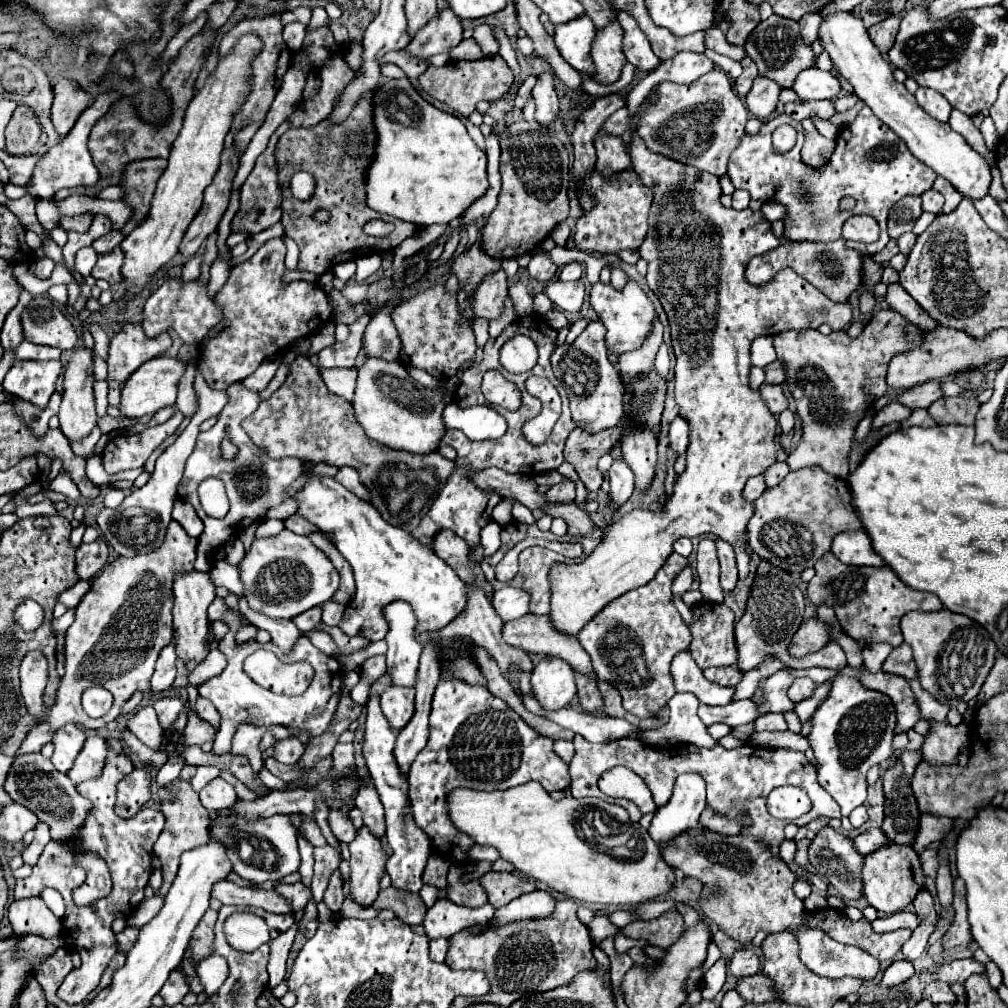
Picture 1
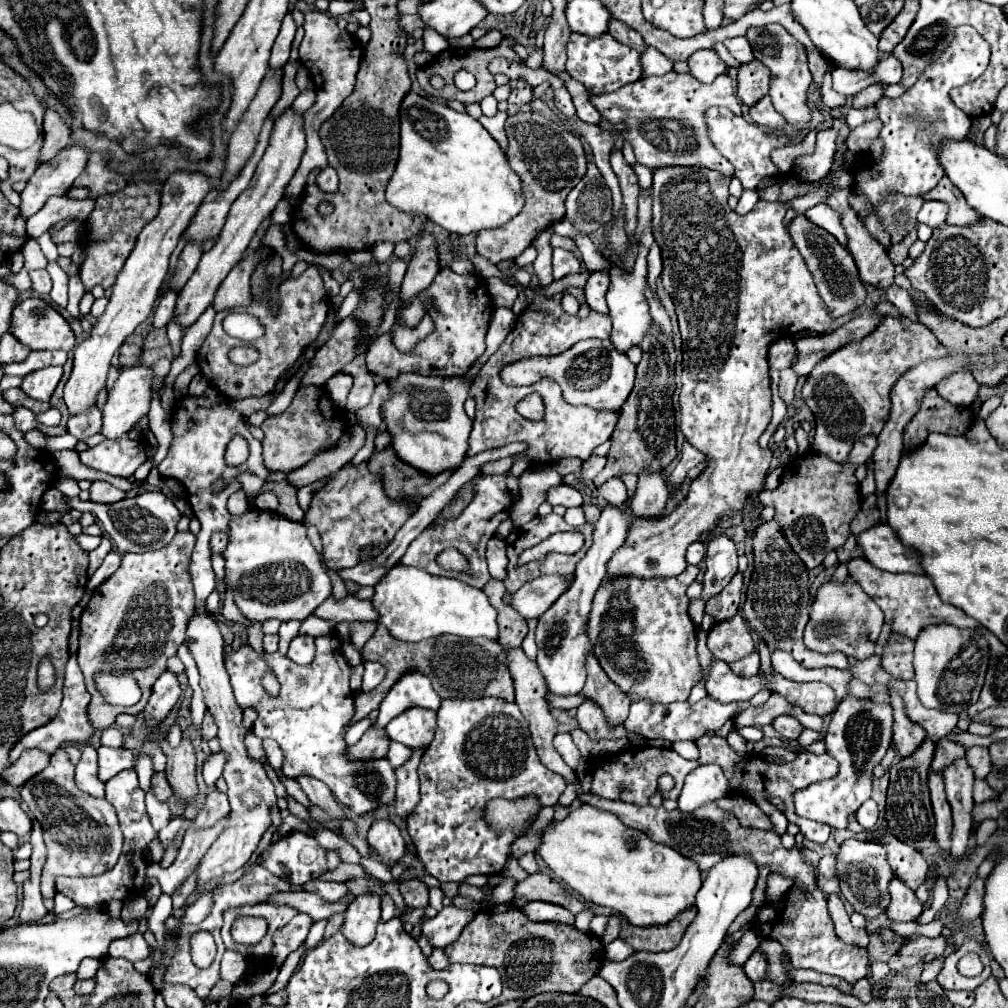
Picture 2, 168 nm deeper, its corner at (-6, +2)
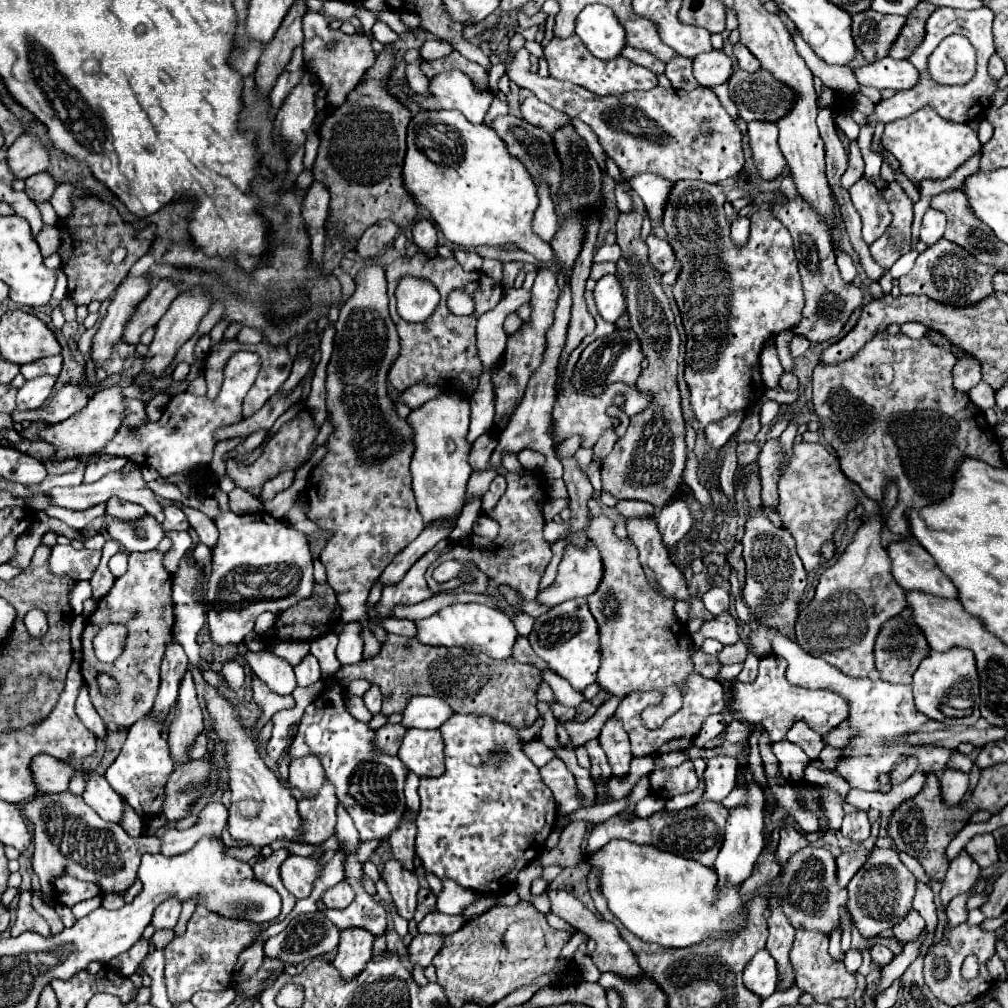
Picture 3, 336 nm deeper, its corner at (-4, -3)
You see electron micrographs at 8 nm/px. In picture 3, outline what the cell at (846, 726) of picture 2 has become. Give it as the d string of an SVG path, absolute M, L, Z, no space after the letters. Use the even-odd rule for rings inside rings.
M856 811L856 813L844 815L842 833L846 837L850 837L852 841L864 841L864 839L868 839L870 837L870 821L868 821L866 813L864 811Z

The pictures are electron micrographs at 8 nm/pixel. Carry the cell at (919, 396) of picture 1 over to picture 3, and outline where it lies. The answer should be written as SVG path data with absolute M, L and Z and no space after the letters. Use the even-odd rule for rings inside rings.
M964 355L962 359L958 359L954 365L954 373L952 373L954 387L958 387L958 391L970 391L970 387L980 383L980 379L982 379L980 369L982 369L980 361L972 355Z

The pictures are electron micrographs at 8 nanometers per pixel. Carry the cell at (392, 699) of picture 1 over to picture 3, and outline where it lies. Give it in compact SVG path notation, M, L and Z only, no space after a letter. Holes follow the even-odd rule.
M408 729L398 757L418 777L440 777L444 769L444 741L440 731Z

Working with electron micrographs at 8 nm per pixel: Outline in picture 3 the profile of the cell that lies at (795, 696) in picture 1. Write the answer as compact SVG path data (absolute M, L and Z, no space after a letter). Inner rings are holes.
M766 655L760 661L760 673L754 683L740 683L736 681L732 685L732 707L750 719L754 725L762 725L772 741L782 741L788 733L788 729L796 721L808 723L810 729L814 729L820 735L828 735L834 727L848 721L850 705L844 697L840 697L834 691L828 689L804 689L788 683L784 669L780 669L780 657L778 655Z

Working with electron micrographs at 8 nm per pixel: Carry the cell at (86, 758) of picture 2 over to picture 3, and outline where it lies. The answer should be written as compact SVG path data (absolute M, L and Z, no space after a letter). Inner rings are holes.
M92 773L86 781L86 791L82 797L86 805L90 805L104 821L122 823L122 815L124 815L122 797L108 785L104 777Z

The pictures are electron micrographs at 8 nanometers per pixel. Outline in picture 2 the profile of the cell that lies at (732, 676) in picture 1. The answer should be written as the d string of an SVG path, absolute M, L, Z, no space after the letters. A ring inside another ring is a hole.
M752 652L748 658L742 658L738 662L732 662L730 668L734 674L742 676L742 678L750 678L750 676L756 676L758 674L758 666L760 666L760 658L758 658L758 652Z

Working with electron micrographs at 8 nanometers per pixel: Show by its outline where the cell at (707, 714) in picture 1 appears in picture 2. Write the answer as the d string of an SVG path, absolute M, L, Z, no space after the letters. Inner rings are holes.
M702 698L700 702L696 702L694 706L688 706L686 702L674 702L668 706L656 706L652 702L632 702L630 706L630 714L626 718L626 730L630 732L638 732L646 738L664 738L670 742L676 740L698 740L706 730L720 730L730 718L738 716L738 704L730 702L730 704L720 704L720 702L712 702L712 698Z

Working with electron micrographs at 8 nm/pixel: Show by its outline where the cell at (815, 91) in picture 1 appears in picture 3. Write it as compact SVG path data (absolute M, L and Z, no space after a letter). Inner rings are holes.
M892 57L864 65L854 71L860 85L872 85L878 89L912 89L918 83L918 69L908 61L896 61Z

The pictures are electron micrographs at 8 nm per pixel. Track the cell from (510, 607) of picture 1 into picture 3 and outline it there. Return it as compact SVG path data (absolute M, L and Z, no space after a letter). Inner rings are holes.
M588 541L586 547L568 543L564 549L564 557L558 565L556 581L548 589L540 591L536 599L554 607L568 599L588 597L598 589L602 577L604 565L598 547L592 541Z

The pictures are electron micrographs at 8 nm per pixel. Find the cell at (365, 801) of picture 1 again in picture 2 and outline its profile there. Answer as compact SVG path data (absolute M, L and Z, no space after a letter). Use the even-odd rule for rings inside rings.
M374 820L368 830L368 842L390 864L396 864L396 858L400 858L406 848L402 834L392 820Z

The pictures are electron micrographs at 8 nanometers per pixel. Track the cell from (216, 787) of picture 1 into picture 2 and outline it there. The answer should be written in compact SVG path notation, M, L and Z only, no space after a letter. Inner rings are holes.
M212 790L208 796L206 796L206 802L204 802L204 808L198 812L196 816L196 824L198 826L214 826L220 818L224 818L226 814L230 812L230 802L228 802L228 796L224 792L218 792L218 790Z

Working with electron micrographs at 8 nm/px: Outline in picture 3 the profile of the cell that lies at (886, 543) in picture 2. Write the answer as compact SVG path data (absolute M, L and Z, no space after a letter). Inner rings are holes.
M900 541L888 547L892 559L892 575L906 591L922 591L928 595L958 599L954 583L938 569L936 561L918 541Z

